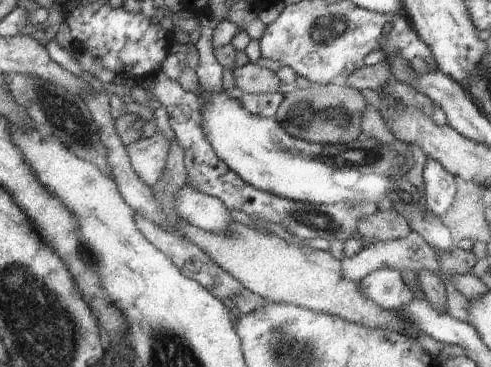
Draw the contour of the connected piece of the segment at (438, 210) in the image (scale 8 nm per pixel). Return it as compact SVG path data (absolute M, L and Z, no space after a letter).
M427 160L423 168L423 190L425 190L425 204L427 212L435 218L443 218L447 210L451 208L457 188L455 188L455 176L449 174L441 164L435 160Z

